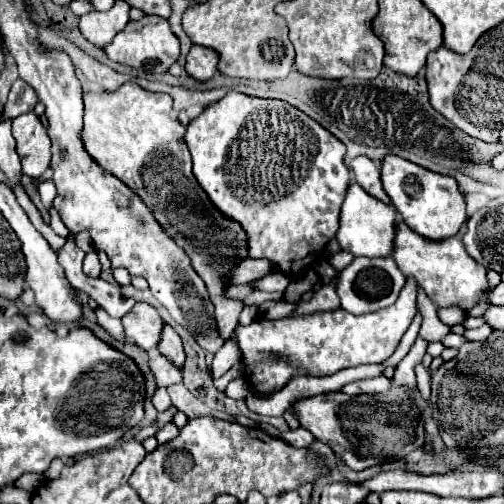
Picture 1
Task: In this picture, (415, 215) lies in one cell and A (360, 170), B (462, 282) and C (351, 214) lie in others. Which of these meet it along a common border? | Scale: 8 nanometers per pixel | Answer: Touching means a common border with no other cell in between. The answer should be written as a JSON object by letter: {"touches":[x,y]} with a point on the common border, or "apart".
{"A":{"touches":[383,187]},"B":{"touches":[424,236]},"C":{"touches":[396,211]}}

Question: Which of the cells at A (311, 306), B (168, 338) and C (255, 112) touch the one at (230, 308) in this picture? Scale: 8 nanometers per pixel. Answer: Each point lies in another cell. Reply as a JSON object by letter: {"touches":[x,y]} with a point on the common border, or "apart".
{"A":"apart","B":"apart","C":{"touches":[208,198]}}

